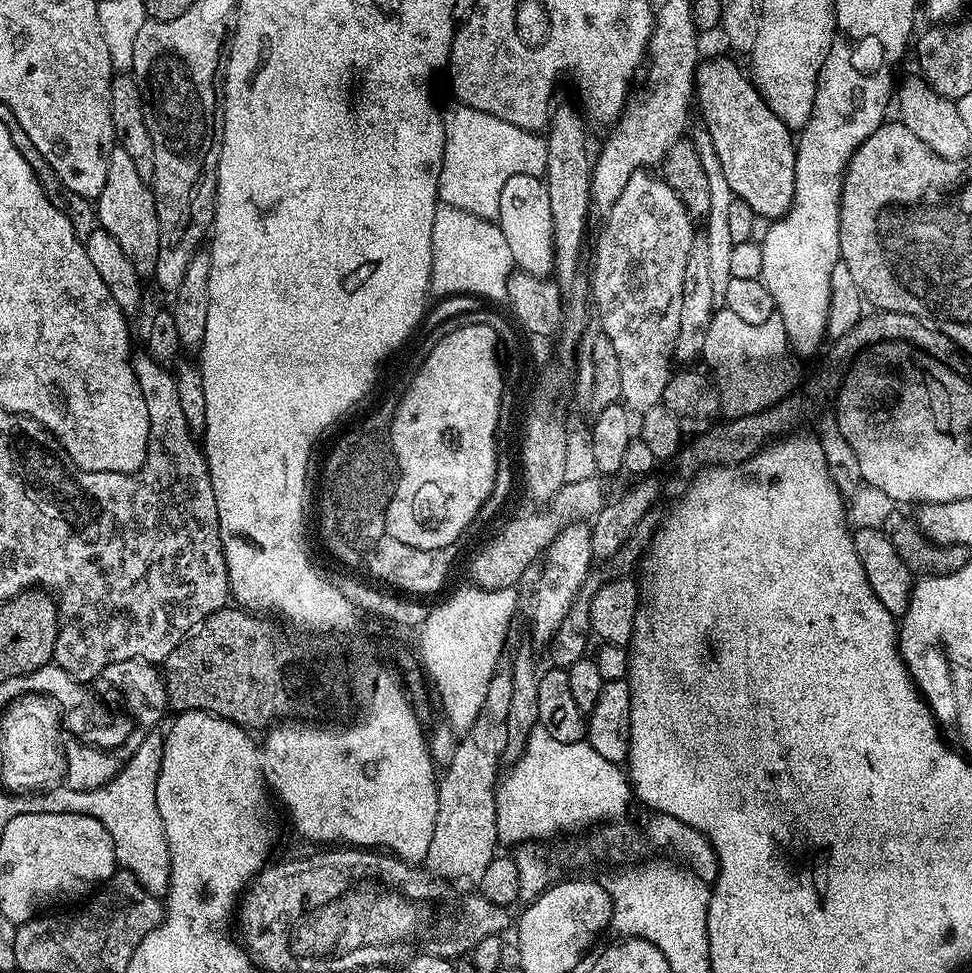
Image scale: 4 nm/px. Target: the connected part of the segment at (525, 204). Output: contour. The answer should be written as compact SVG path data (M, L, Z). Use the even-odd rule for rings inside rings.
M518 174L502 186L498 223L506 243L510 245L513 265L521 272L529 272L545 278L553 275L556 266L550 198L546 194L543 179Z

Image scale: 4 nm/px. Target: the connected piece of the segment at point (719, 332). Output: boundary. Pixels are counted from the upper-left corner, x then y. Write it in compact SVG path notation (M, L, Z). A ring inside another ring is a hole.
M721 307L715 313L708 327L706 342L702 360L712 367L711 375L714 377L715 387L718 389L718 404L721 409L728 411L729 417L750 416L755 412L761 412L764 408L770 408L777 400L785 395L784 387L788 384L788 356L790 357L790 345L786 326L779 314L775 314L762 325L751 325L742 322L738 315L728 307Z

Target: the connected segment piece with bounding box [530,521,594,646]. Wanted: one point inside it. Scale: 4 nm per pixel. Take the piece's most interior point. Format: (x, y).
(565, 564)

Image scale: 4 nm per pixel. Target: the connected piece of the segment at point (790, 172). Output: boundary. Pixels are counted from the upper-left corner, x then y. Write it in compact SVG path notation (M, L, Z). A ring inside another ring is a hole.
M724 56L703 60L694 68L694 100L698 108L700 104L701 121L714 142L722 174L726 174L735 199L746 202L757 217L765 216L765 221L778 220L792 202L796 165L793 133L734 61Z

